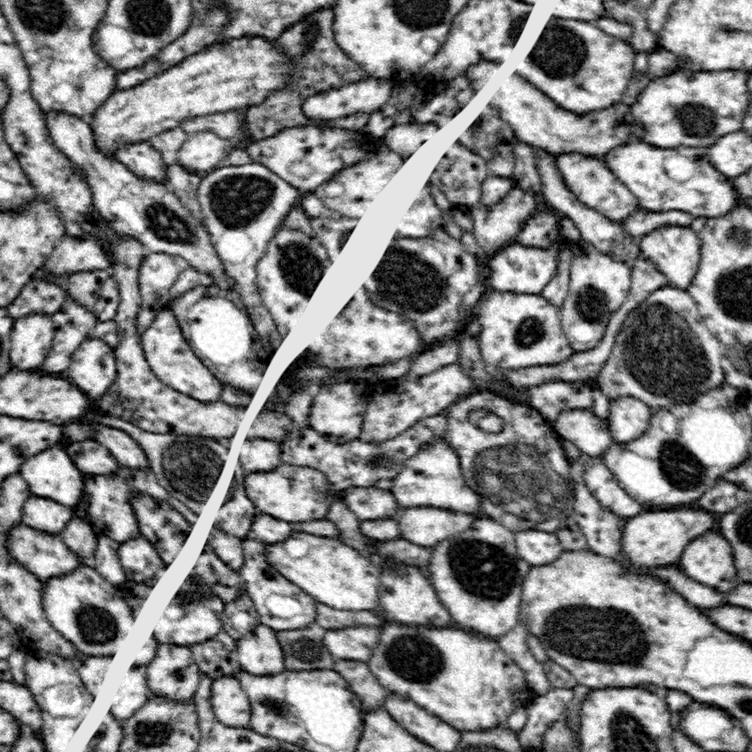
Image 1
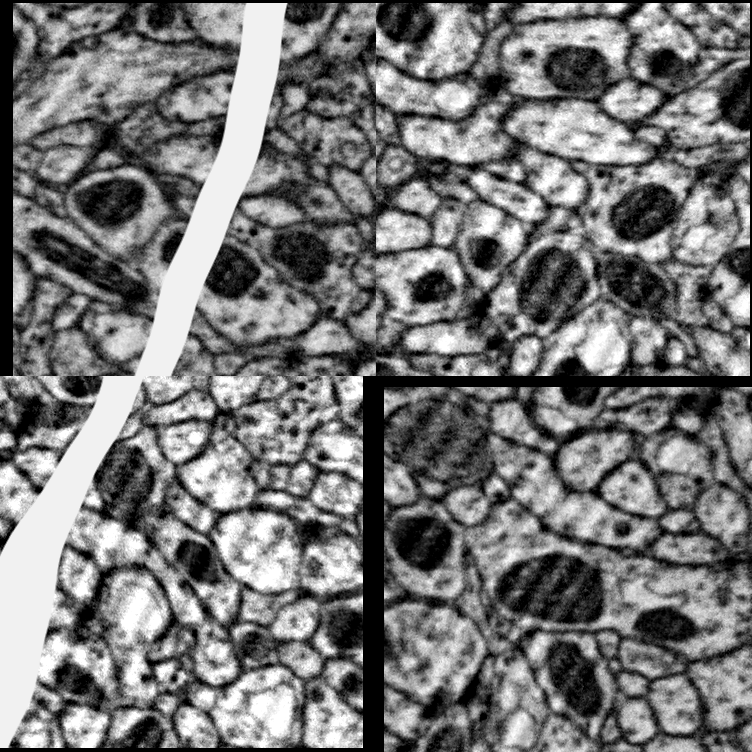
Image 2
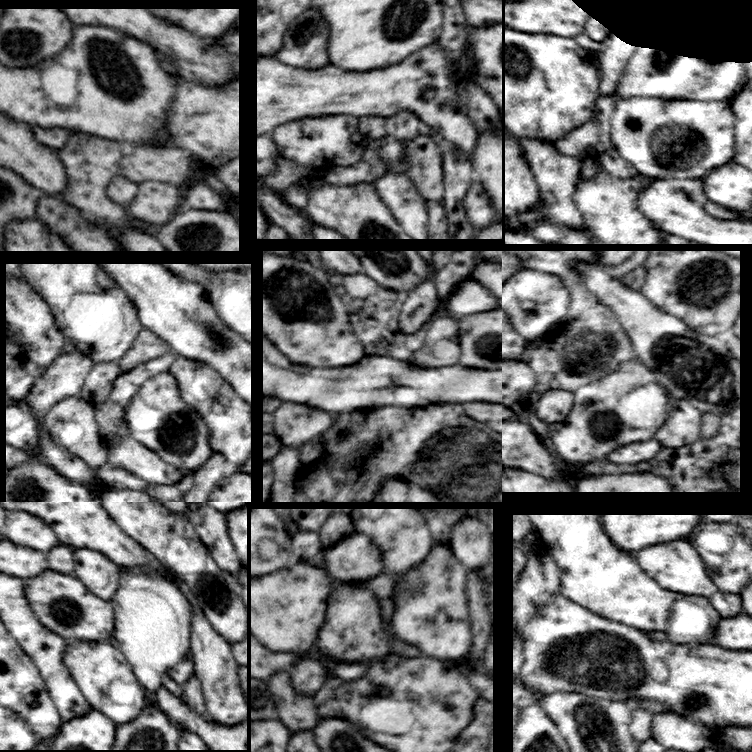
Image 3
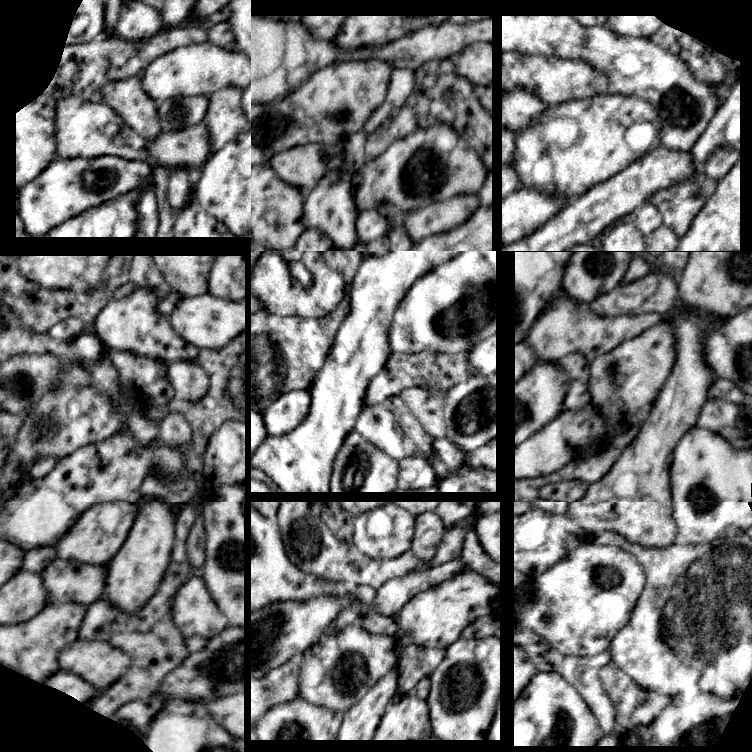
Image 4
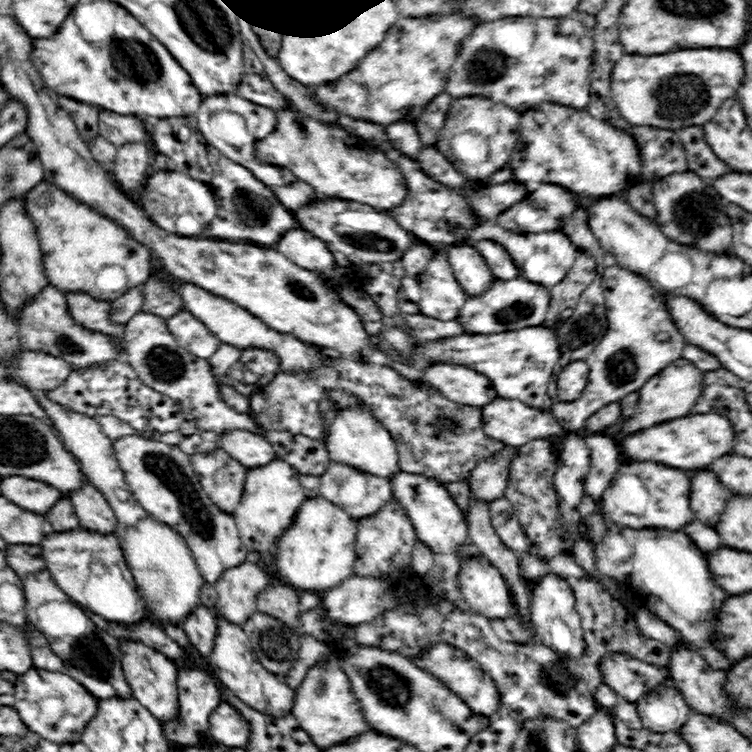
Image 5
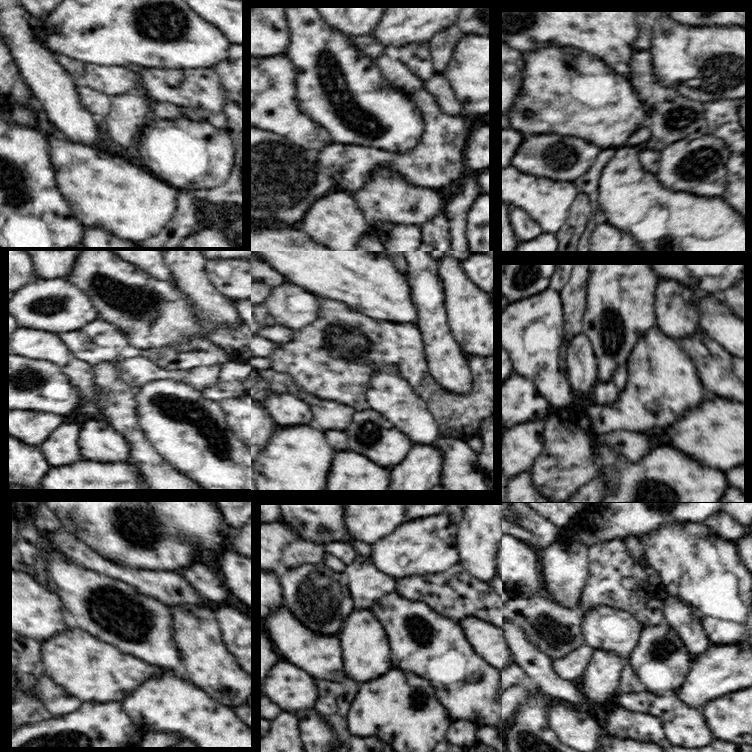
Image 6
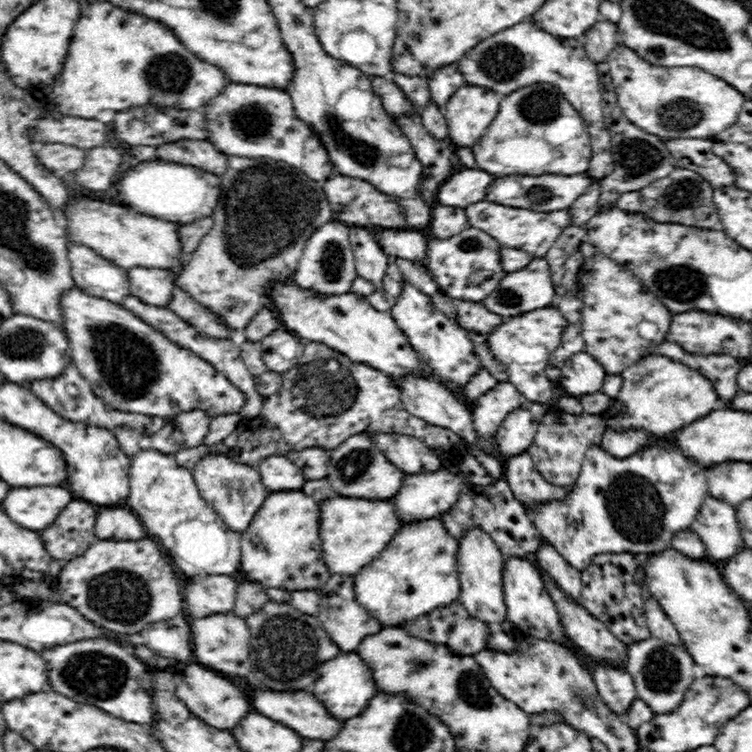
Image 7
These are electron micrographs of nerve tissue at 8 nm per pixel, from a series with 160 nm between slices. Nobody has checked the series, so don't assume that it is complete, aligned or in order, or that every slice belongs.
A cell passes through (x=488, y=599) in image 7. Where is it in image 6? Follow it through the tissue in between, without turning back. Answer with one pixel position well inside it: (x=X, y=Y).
(x=478, y=536)

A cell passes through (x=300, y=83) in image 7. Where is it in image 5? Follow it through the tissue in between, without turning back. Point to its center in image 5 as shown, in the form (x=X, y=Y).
(x=342, y=166)

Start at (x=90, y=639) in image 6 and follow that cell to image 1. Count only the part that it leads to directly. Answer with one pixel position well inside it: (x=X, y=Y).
(x=15, y=698)

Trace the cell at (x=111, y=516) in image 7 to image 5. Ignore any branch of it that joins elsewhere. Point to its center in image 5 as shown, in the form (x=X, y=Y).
(x=96, y=515)

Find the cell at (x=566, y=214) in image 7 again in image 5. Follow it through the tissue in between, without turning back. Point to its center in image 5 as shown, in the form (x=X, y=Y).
(x=547, y=257)

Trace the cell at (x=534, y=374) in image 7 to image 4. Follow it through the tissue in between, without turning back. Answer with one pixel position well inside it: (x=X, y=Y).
(x=299, y=465)

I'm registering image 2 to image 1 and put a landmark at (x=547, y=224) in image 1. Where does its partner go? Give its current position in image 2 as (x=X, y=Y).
(x=425, y=187)

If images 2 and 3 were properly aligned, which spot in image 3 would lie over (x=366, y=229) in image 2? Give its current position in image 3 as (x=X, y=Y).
(x=425, y=288)

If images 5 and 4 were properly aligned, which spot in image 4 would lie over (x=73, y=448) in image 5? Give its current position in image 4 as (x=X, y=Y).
(x=397, y=40)

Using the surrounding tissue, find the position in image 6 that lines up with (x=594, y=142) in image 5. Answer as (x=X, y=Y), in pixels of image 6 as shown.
(x=615, y=105)

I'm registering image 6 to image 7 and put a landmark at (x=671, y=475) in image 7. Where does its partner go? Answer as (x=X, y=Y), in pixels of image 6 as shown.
(x=696, y=470)

